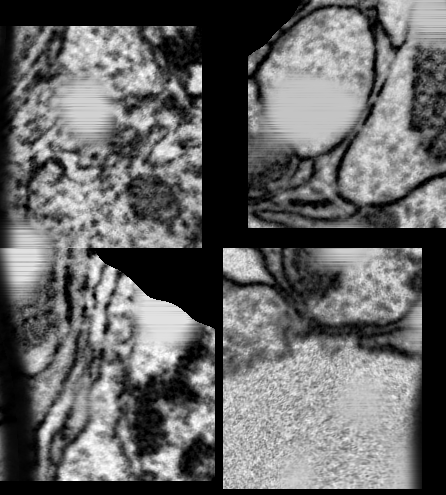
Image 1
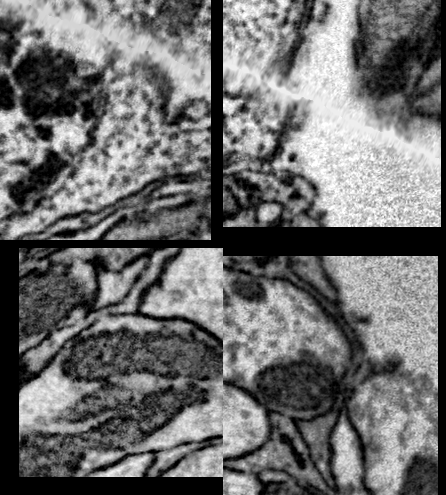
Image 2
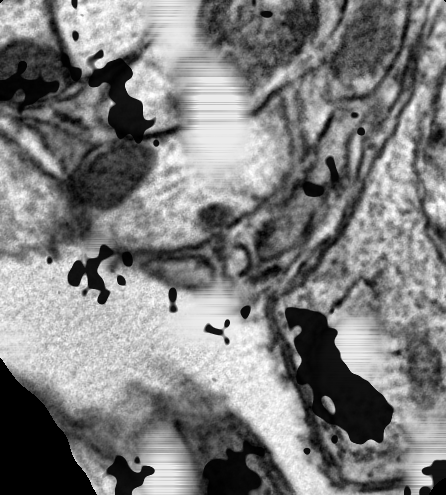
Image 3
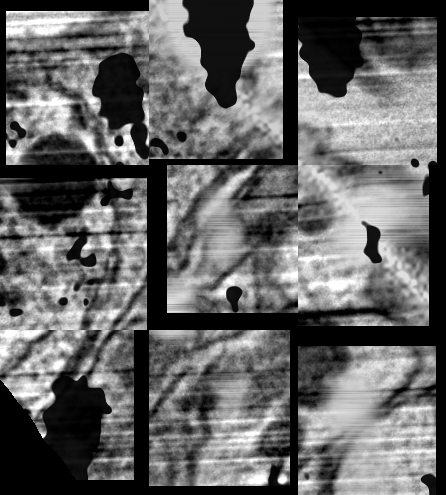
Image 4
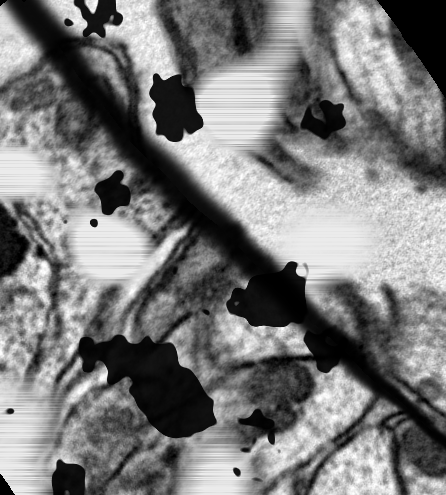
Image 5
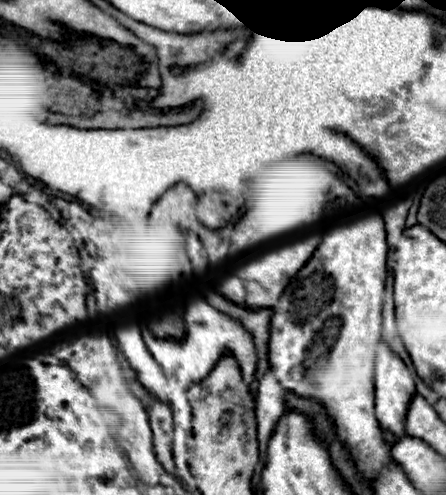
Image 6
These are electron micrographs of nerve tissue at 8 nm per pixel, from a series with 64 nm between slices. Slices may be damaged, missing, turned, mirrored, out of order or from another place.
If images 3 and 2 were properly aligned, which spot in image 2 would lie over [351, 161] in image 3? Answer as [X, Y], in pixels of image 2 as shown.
[111, 226]

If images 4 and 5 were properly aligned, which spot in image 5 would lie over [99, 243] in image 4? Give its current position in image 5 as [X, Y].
[37, 298]

